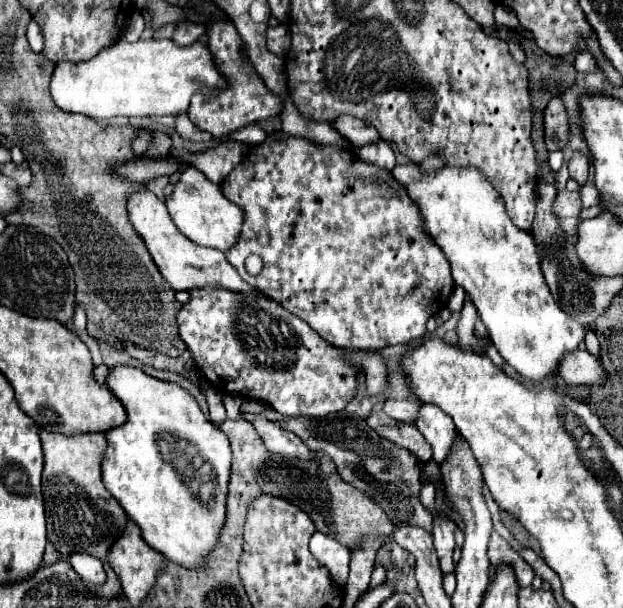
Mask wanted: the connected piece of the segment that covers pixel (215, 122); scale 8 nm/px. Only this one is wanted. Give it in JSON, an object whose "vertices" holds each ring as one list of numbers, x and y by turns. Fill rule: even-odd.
{"vertices":[[230,19,218,21,208,27,208,47,214,55,214,63,220,69,220,73,228,77,230,91,226,91,218,97,202,97,202,95,192,97,188,117,198,129,210,133,212,137,226,137,242,127,248,127,248,125,254,125,260,121,270,121,280,115,280,111,284,107,284,97,268,91,266,85,262,83,262,79,258,77,256,69,250,63,242,63,242,57,240,57,242,39]]}

